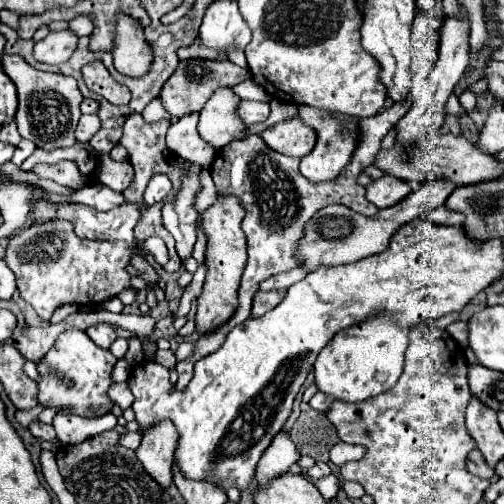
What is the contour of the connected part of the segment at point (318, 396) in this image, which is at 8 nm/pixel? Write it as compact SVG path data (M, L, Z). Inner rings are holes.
M317 390L315 396L311 398L309 406L315 408L315 410L319 410L319 412L325 412L325 408L329 408L329 402L333 402L333 396L327 396L327 394L323 394L323 392Z

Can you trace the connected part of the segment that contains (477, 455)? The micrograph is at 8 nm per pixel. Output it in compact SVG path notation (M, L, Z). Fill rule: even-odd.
M473 448L469 452L469 458L467 458L467 470L473 474L473 476L479 476L479 478L491 478L495 472L485 464L485 458L481 456L481 452L477 452L477 448Z

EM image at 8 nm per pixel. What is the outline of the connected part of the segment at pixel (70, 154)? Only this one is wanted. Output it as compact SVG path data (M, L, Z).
M73 144L71 148L57 148L53 152L45 152L45 150L35 150L23 164L21 164L21 170L23 172L31 172L35 164L57 164L61 160L71 160L77 164L81 176L85 178L87 184L93 184L95 178L95 168L97 168L97 152L93 152L93 148L89 144Z

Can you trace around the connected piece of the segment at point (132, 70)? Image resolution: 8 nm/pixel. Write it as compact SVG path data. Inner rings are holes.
M117 16L117 44L113 50L115 68L129 78L141 78L153 62L153 48L147 44L141 26L129 16Z

